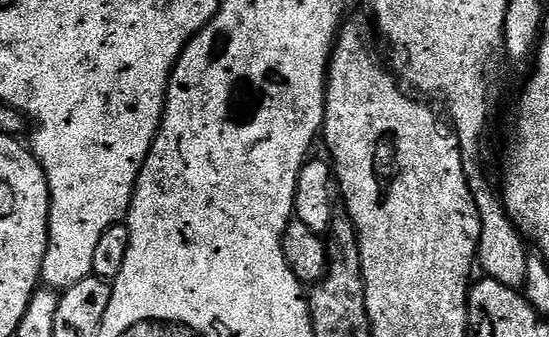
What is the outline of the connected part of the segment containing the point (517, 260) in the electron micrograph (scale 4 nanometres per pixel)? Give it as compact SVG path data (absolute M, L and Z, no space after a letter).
M466 144L462 147L462 159L464 160L464 176L472 196L476 200L478 215L482 221L480 232L480 244L478 245L477 265L481 273L487 278L496 280L508 288L521 291L526 284L526 273L528 272L528 249L527 239L521 230L515 226L506 207L502 205L499 191L490 187L490 180L486 176L486 166L482 163L482 154L473 145Z

